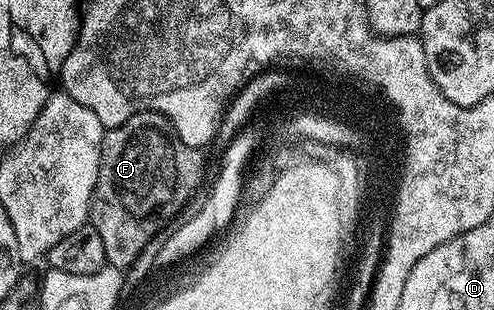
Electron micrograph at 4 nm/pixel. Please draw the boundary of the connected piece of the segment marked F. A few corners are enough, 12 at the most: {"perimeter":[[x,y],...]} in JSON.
{"perimeter":[[162,114],[106,133],[89,222],[128,271],[203,182]]}

